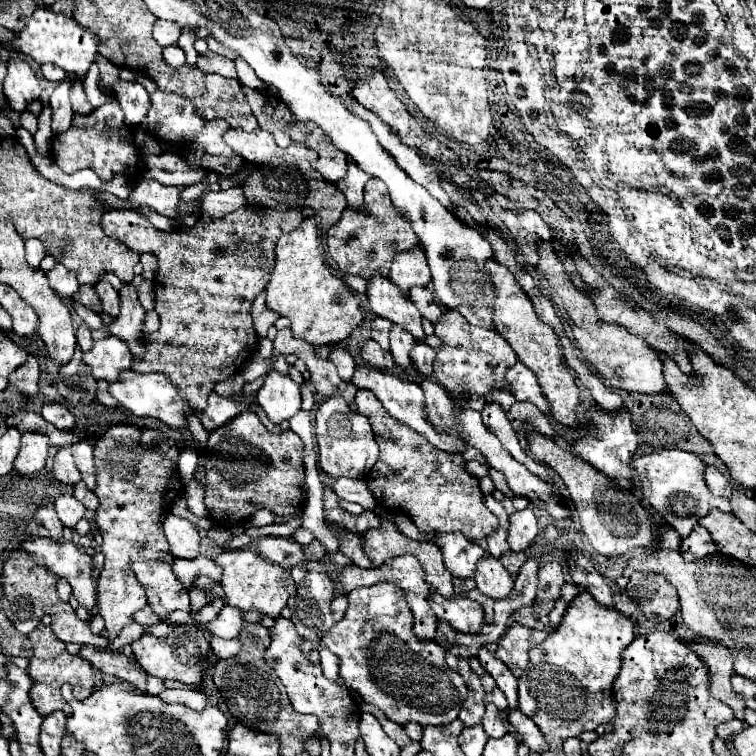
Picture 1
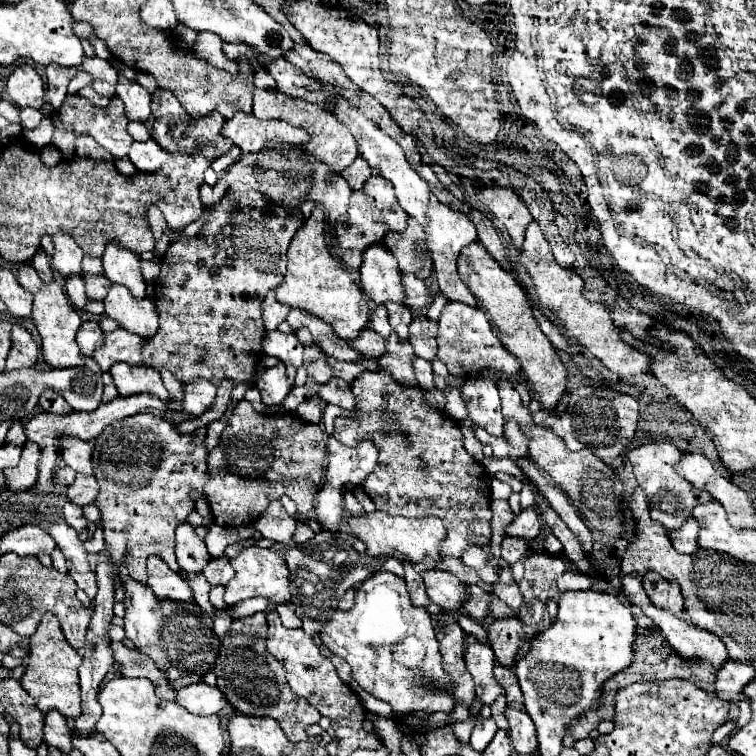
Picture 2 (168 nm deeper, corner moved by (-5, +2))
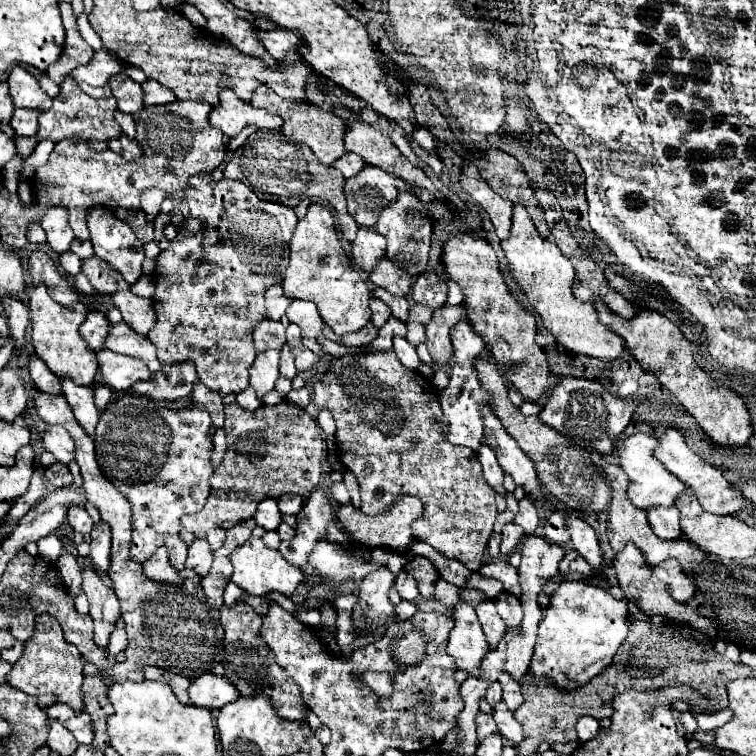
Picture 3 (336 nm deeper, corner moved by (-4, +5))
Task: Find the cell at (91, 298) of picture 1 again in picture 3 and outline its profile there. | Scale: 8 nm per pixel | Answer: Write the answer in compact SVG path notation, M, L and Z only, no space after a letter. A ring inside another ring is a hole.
M97 256L85 258L81 270L87 274L91 286L99 294L113 294L113 292L123 291L130 287L121 278L121 274L117 274L117 270L113 270L107 262L101 262L101 258L97 258Z

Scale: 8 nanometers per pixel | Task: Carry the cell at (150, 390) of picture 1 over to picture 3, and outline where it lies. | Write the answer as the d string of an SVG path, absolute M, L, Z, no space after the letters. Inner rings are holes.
M107 348L97 350L95 356L97 356L101 376L105 384L113 388L113 392L127 392L135 382L149 380L151 376L149 368L141 360L135 360L123 354L115 354Z

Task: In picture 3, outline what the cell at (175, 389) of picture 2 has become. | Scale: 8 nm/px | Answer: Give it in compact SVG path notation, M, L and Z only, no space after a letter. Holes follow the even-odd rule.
M119 322L119 324L111 326L111 332L109 332L107 340L105 340L105 348L113 350L117 354L125 354L125 356L143 360L151 372L159 372L161 370L161 362L155 356L153 342L149 342L147 336L137 334L125 322Z

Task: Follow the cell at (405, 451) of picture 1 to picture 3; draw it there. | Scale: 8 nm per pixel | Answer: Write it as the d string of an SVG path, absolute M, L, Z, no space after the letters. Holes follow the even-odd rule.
M369 348L359 354L345 354L335 358L327 372L313 384L313 402L319 410L329 410L337 424L337 452L341 464L351 470L361 488L361 510L365 514L383 514L399 496L415 496L423 502L425 514L413 522L411 532L415 540L431 544L445 558L463 562L469 570L479 570L481 558L487 550L487 540L493 532L497 516L495 492L485 482L477 452L453 446L441 434L441 406L437 390L423 374L401 366L393 350Z

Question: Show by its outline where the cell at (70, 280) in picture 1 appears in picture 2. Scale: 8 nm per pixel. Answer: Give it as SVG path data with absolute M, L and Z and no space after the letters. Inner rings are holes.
M56 233L54 241L54 255L52 255L52 269L58 271L64 279L82 275L82 249L74 243L72 237L64 233Z

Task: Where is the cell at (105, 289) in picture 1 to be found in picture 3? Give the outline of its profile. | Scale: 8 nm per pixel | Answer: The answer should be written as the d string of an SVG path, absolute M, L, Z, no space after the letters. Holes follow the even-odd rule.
M123 290L113 294L113 304L121 310L123 320L137 332L147 336L147 332L155 326L155 310L153 300L135 296L131 290Z

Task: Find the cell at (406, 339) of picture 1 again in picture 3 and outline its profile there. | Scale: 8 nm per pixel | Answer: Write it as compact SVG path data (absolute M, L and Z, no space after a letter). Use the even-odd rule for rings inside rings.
M375 288L373 294L377 298L381 298L391 308L391 312L393 312L395 318L399 318L403 322L407 320L407 316L409 316L409 298L397 298L395 294L389 294L387 290L381 290L381 288Z

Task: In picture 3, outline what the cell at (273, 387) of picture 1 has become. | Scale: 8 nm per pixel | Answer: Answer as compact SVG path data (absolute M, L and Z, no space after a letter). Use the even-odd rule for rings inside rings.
M279 350L257 352L253 366L249 368L249 386L255 390L257 398L263 398L273 390L275 380L279 378Z

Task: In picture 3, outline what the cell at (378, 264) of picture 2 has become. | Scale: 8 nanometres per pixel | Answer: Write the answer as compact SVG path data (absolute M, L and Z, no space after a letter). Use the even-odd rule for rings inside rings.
M359 228L351 246L353 262L365 274L369 274L373 264L385 256L385 236L377 234L373 228Z

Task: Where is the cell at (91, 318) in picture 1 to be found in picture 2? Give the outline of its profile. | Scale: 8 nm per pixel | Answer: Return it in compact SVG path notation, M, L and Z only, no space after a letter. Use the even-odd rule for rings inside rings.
M70 277L66 281L66 293L70 297L70 301L80 309L80 311L86 311L86 305L88 305L88 297L84 293L84 281L82 277Z

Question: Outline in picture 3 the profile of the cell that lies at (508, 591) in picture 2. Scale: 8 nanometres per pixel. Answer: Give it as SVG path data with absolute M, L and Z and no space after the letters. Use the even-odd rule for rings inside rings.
M501 594L497 600L495 600L495 606L501 614L501 618L505 620L507 628L519 628L521 620L523 620L523 610L521 610L521 604L519 600L513 596L513 594Z

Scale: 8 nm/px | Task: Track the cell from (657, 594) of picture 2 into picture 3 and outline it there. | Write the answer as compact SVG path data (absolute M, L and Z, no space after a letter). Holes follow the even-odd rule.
M665 560L657 566L653 566L651 572L667 584L667 590L673 600L687 602L693 596L695 584L689 580L685 570L681 570L681 564L677 560Z

